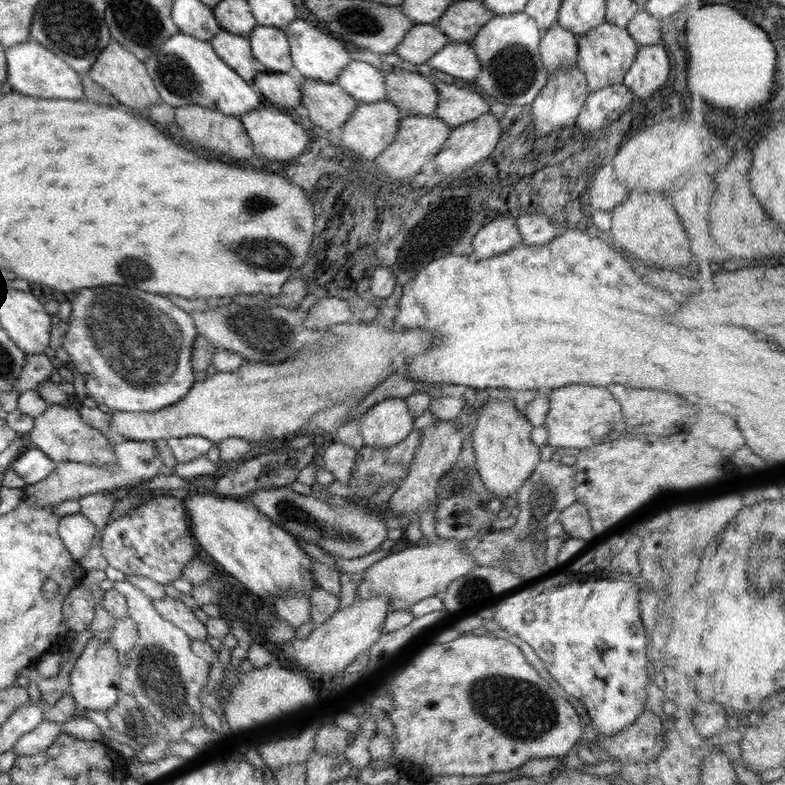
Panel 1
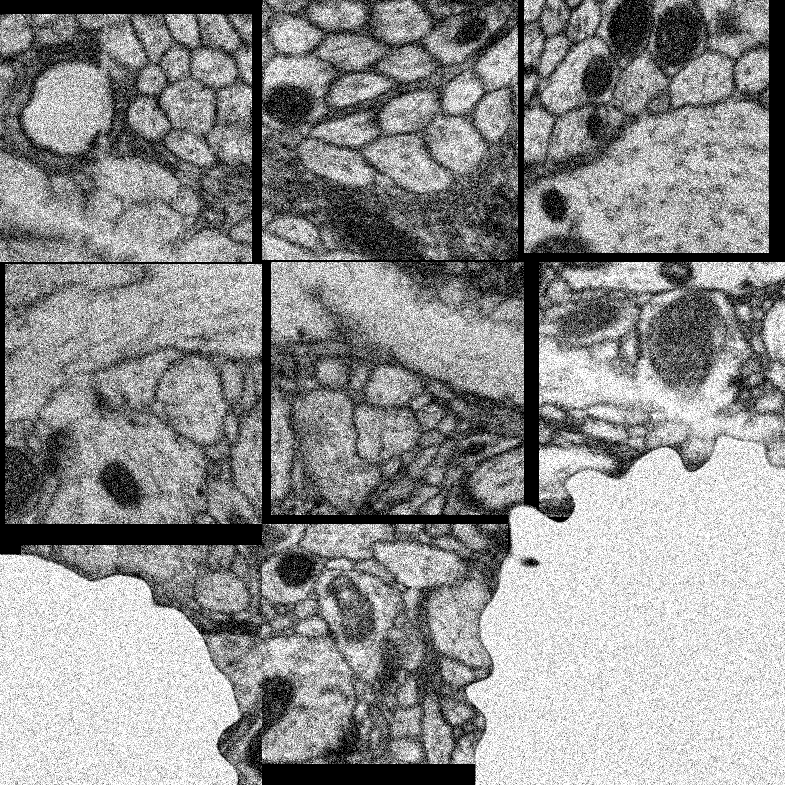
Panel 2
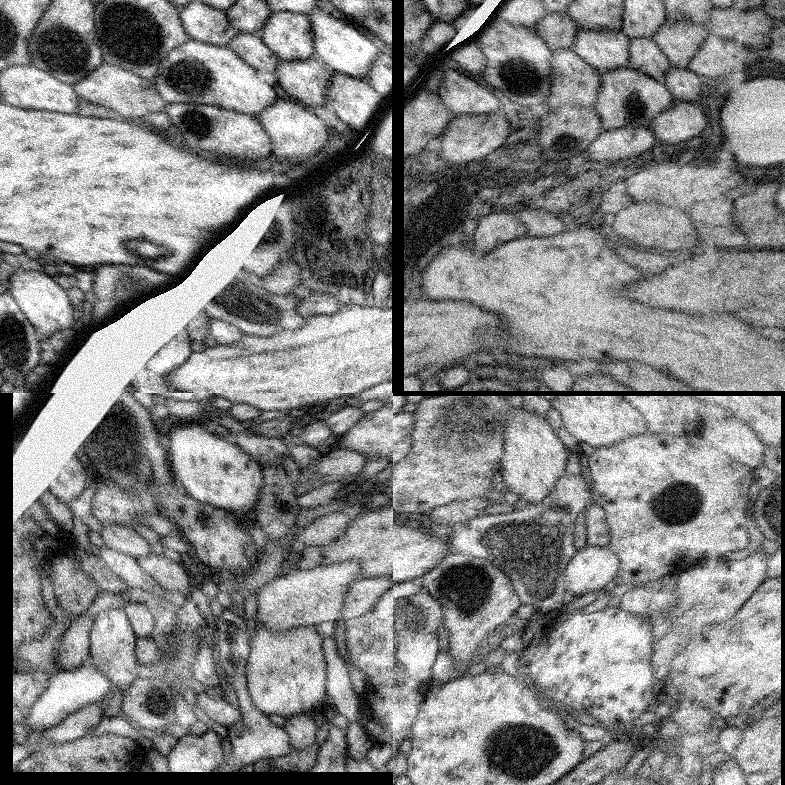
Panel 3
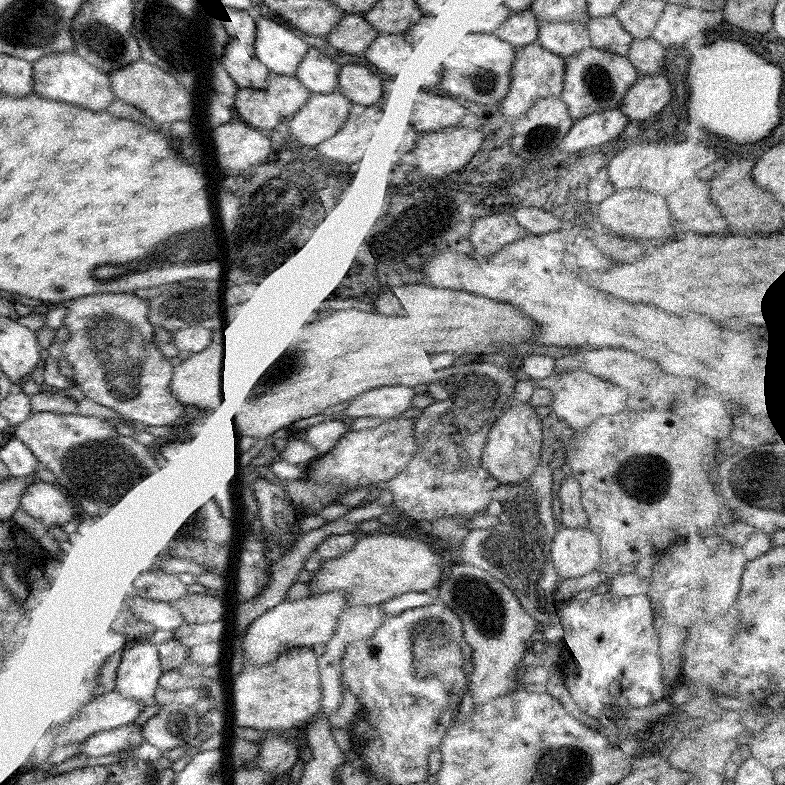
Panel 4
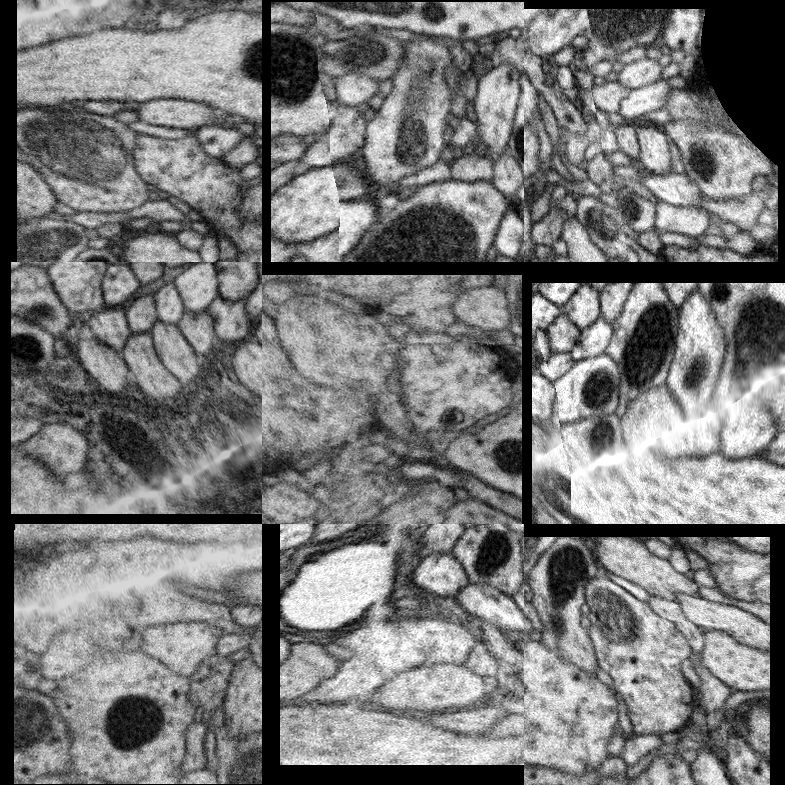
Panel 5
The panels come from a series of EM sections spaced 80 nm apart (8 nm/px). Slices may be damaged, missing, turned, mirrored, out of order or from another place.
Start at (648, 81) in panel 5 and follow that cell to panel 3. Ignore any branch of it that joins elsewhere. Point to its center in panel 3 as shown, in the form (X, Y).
(126, 541)

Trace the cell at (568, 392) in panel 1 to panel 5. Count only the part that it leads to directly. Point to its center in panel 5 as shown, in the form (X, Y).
(183, 646)

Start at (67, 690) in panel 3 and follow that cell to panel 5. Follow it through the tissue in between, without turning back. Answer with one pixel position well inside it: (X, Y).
(676, 190)

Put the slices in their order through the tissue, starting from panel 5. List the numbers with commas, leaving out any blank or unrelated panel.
5, 4, 3, 2, 1

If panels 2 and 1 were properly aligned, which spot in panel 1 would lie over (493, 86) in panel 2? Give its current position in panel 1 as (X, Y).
(332, 82)

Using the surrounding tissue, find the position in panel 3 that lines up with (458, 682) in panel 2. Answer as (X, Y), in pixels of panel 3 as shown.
(302, 731)

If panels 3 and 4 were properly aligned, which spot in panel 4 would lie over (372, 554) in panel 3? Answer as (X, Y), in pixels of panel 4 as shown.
(373, 578)

